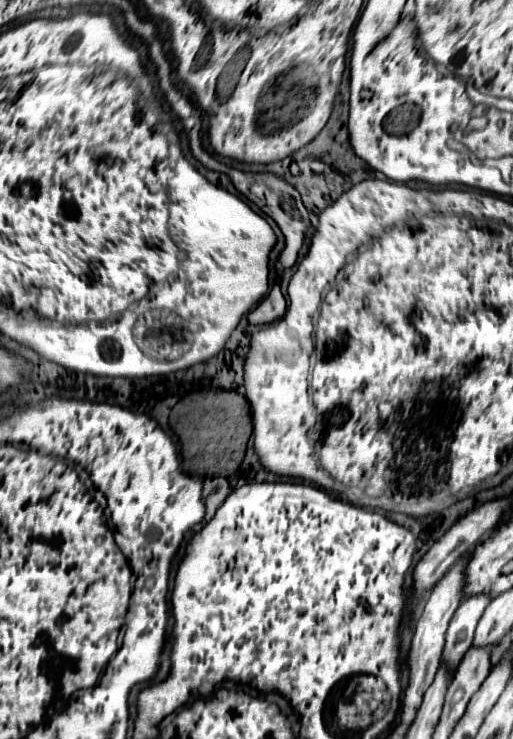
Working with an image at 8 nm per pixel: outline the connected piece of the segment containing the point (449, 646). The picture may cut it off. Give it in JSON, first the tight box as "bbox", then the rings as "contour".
{"bbox":[442,594,490,670],"contour":[[[480,594],[476,598],[464,600],[460,608],[454,612],[446,632],[446,644],[442,650],[442,664],[450,666],[450,670],[456,668],[464,658],[464,654],[470,650],[476,624],[488,604],[490,604],[490,598]]]}

